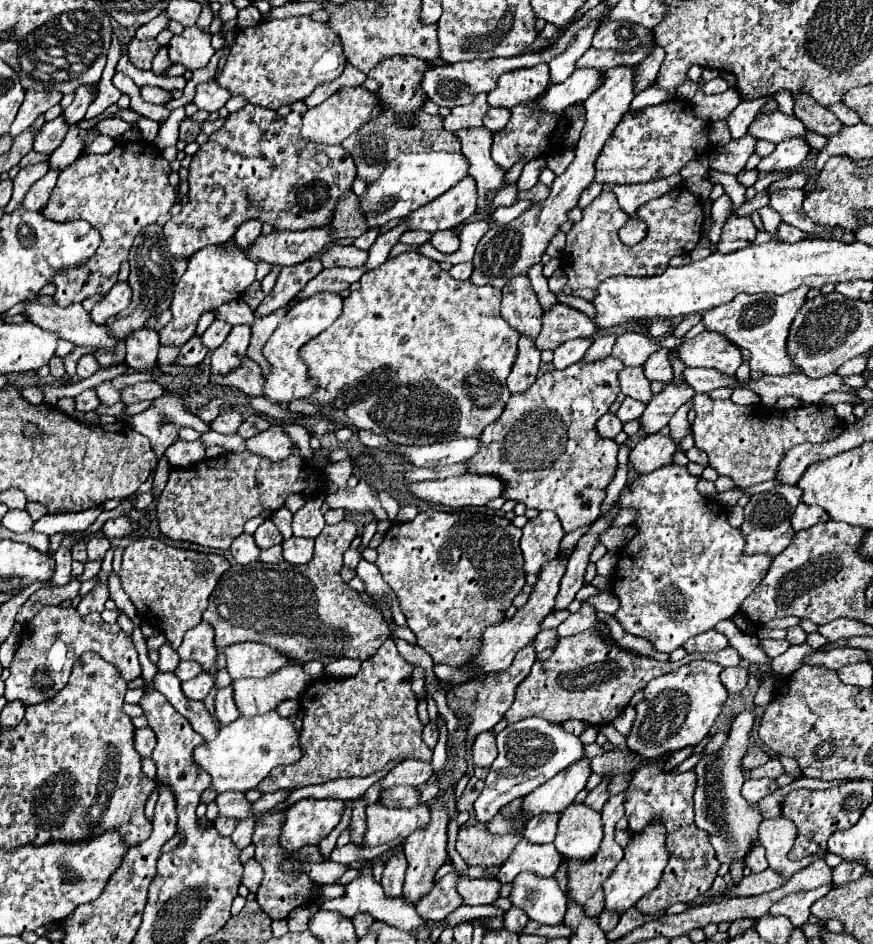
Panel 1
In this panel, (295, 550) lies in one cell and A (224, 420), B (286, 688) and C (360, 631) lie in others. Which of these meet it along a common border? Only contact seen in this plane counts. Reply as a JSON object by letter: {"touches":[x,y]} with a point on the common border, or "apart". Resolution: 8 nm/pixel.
{"A":"apart","B":"apart","C":{"touches":[307,561]}}

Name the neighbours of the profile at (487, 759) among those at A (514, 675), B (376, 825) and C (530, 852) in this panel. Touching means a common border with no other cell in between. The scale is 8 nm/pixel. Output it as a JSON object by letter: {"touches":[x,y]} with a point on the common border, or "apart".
{"A":{"touches":[477,735]},"B":"apart","C":"apart"}

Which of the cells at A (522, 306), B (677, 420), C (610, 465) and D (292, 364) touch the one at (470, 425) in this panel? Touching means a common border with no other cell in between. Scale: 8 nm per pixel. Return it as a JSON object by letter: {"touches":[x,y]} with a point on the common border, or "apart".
{"A":{"touches":[503,317]},"B":"apart","C":{"touches":[498,418]},"D":{"touches":[311,339]}}

